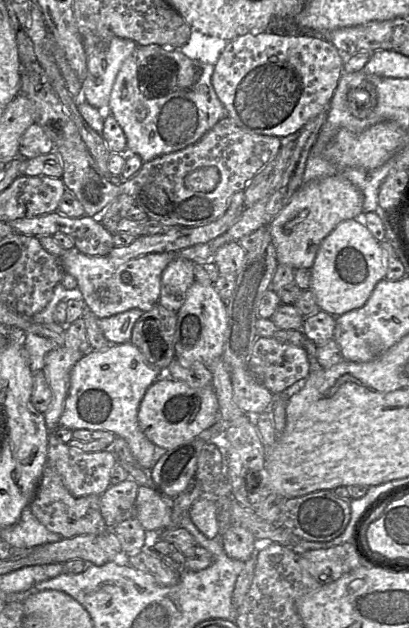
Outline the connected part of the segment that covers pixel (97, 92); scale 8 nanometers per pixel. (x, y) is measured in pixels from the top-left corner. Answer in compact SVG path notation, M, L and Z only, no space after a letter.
M98 31L82 37L86 54L87 74L81 82L82 97L91 106L99 109L109 105L110 94L116 76L123 62L136 50L137 44L130 40L117 37L110 31Z

